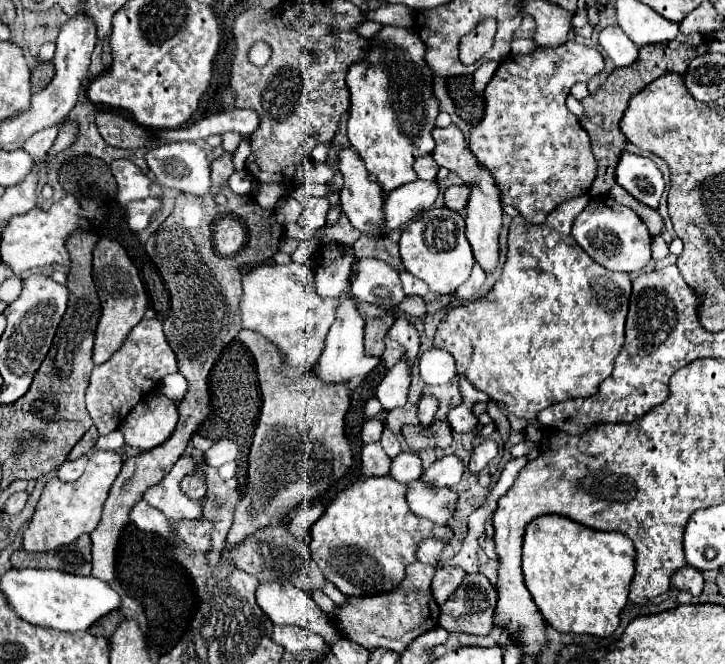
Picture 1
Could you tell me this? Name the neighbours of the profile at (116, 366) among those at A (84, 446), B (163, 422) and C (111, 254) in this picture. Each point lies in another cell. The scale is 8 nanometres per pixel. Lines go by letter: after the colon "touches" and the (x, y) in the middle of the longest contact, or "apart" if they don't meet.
A: touches (96, 429)
B: touches (134, 406)
C: touches (118, 346)

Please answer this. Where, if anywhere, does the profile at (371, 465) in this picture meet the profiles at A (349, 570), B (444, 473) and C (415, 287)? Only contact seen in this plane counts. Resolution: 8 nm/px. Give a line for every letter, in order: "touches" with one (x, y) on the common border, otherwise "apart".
A: touches (379, 475)
B: apart
C: apart

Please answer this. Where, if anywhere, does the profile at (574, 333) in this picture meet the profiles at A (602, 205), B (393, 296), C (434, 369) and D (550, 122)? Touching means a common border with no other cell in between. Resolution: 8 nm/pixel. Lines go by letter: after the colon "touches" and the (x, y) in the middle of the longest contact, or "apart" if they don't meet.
A: touches (584, 250)
B: apart
C: touches (451, 354)
D: touches (551, 211)

